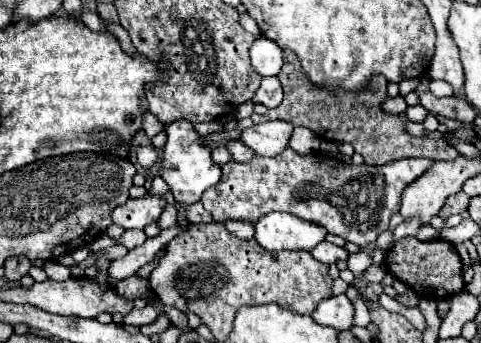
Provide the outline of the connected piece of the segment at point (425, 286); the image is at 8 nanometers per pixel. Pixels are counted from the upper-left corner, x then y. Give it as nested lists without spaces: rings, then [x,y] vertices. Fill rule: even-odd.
[[[409,236],[405,240],[397,240],[393,244],[393,248],[389,248],[389,252],[387,252],[385,266],[389,268],[389,272],[395,278],[407,282],[421,298],[441,300],[441,298],[453,296],[465,288],[461,258],[459,258],[455,246],[445,240],[421,242],[413,236]]]

